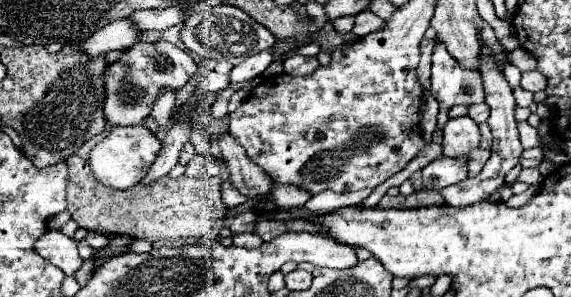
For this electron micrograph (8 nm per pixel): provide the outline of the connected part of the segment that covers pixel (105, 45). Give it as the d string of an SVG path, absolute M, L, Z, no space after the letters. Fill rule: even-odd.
M119 19L97 31L91 39L81 43L87 55L101 55L115 49L129 49L141 41L141 31L131 19Z

